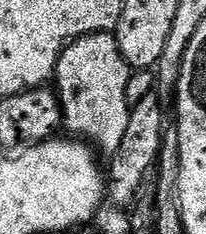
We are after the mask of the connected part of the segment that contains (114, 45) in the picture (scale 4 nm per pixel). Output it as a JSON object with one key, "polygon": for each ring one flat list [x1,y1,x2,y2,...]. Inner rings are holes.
{"polygon":[[96,31,65,46,57,62,55,90,61,99,63,127,70,136,90,141,106,156,113,156,127,133,130,106,127,101,127,81,131,69,119,49,116,34]]}

